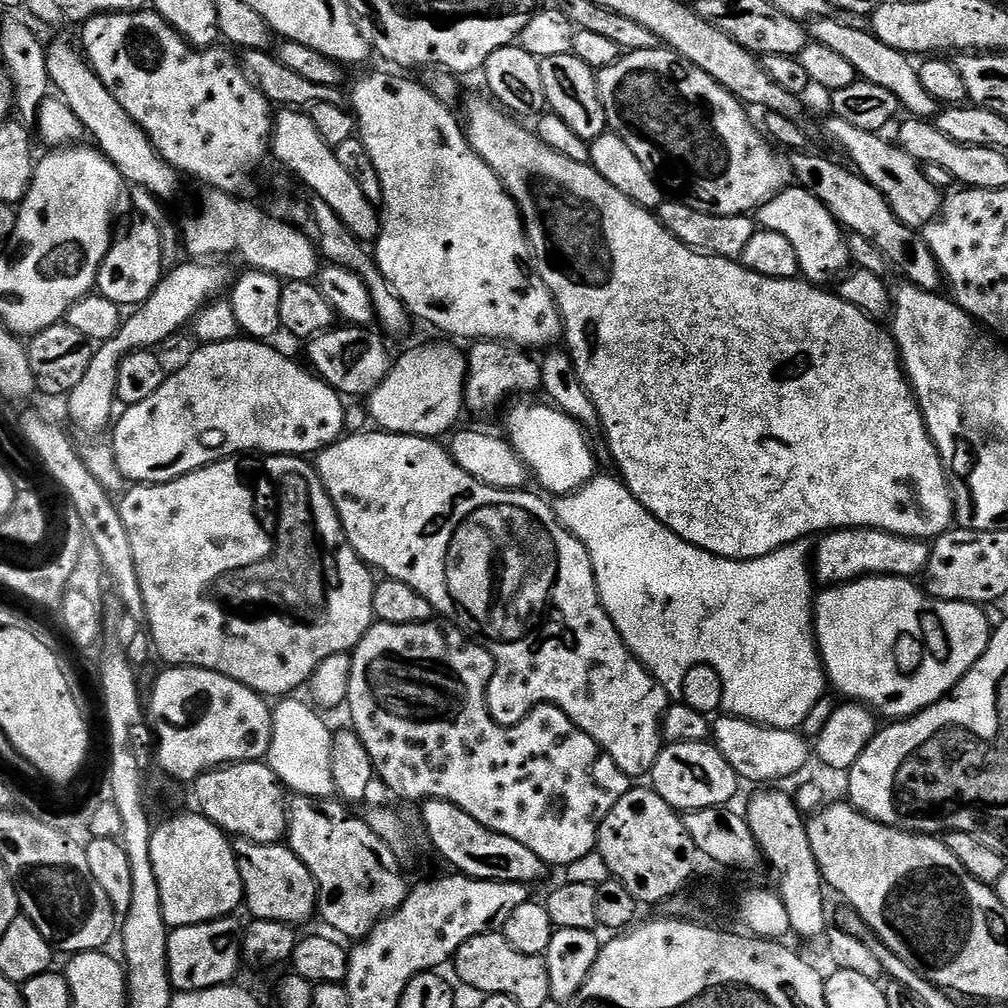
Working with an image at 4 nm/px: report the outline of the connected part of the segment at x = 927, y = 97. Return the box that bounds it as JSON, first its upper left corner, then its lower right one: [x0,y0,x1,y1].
[810,18,938,118]

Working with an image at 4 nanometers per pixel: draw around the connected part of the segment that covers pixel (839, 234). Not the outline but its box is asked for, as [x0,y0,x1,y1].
[754,188,849,286]

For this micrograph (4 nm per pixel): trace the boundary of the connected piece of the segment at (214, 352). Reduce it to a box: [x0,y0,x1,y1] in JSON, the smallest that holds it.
[110,338,346,485]

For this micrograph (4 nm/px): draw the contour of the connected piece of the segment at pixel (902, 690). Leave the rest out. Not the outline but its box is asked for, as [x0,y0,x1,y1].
[814,576,990,721]

